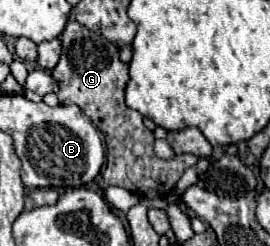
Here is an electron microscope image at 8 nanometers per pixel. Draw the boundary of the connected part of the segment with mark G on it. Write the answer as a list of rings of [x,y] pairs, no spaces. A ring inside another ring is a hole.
[[[75,19],[67,23],[67,27],[61,33],[63,53],[57,63],[57,67],[51,71],[55,79],[59,79],[59,101],[61,105],[77,105],[91,121],[93,125],[105,135],[107,143],[107,165],[103,179],[99,181],[101,191],[107,187],[123,187],[141,199],[165,199],[173,189],[175,183],[181,179],[183,171],[193,167],[197,163],[195,155],[177,155],[171,161],[157,159],[153,153],[155,137],[153,133],[143,125],[143,115],[131,107],[125,105],[125,85],[129,81],[129,67],[121,63],[119,49],[111,41],[103,39],[101,35],[85,29]],[[133,143],[145,145],[145,155],[135,157],[133,155]]]

